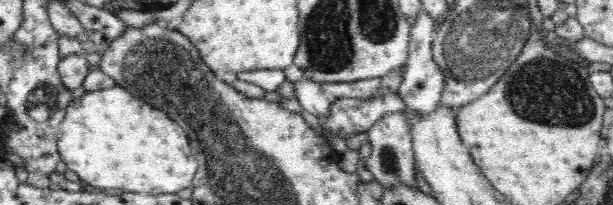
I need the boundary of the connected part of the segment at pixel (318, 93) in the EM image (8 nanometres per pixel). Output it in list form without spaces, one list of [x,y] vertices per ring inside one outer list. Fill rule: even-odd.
[[[302,78],[294,83],[295,97],[306,112],[316,116],[322,122],[330,112],[333,98],[328,96],[320,83]]]

